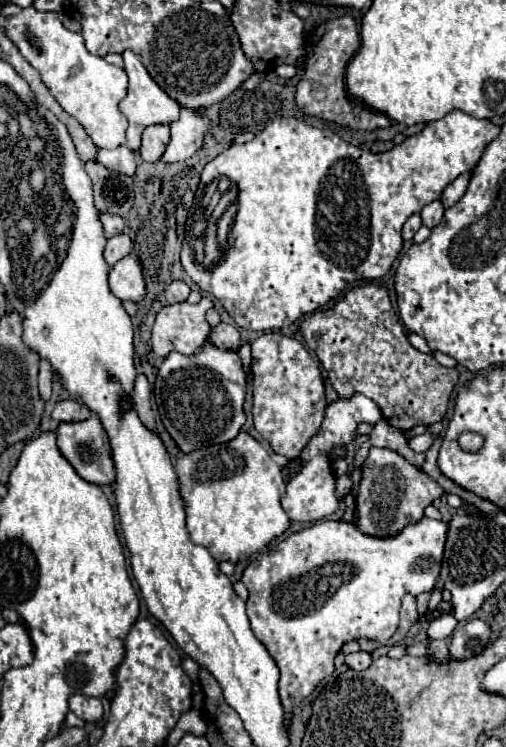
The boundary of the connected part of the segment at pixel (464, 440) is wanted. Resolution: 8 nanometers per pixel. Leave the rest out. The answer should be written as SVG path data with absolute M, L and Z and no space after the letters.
M463 432L458 438L458 443L465 451L478 451L483 445L483 437L476 433Z

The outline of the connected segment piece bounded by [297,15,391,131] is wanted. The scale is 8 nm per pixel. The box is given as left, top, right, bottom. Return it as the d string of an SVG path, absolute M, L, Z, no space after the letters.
M339 17L335 21L327 21L313 33L311 43L307 45L307 63L301 81L297 83L297 107L311 115L319 117L329 123L345 125L351 129L365 129L373 131L379 127L389 127L391 121L383 113L373 113L371 109L355 103L347 97L345 91L345 67L351 61L351 57L359 51L361 39L357 31L357 23L351 17Z

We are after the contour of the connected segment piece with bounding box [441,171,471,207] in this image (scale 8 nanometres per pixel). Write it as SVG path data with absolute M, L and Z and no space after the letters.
M471 171L459 175L453 183L449 183L449 185L445 187L443 195L441 195L441 203L443 203L445 207L453 207L453 205L465 195L467 185L469 185L469 179L471 179Z

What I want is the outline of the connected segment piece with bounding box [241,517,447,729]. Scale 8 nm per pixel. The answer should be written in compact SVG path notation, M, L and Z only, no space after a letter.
M427 517L403 527L397 535L391 537L367 535L355 523L347 521L319 521L313 527L289 535L273 551L261 553L259 559L255 559L243 571L241 581L249 591L247 615L251 629L281 671L279 699L283 705L287 729L291 725L293 709L313 693L321 679L335 671L333 661L347 641L367 637L385 643L397 629L403 595L419 595L435 587L439 579L445 539L447 525Z

